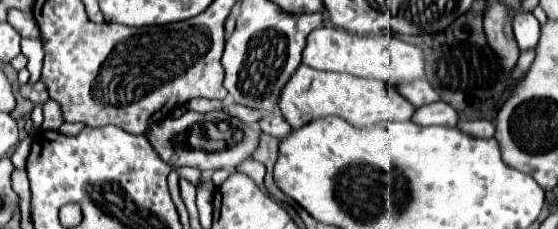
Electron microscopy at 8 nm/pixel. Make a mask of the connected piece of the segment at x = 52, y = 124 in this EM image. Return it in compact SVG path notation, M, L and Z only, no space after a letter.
M46 100L42 104L42 110L44 110L44 124L42 124L42 130L58 130L60 124L64 124L64 118L62 118L62 110L60 110L60 104L56 100Z

